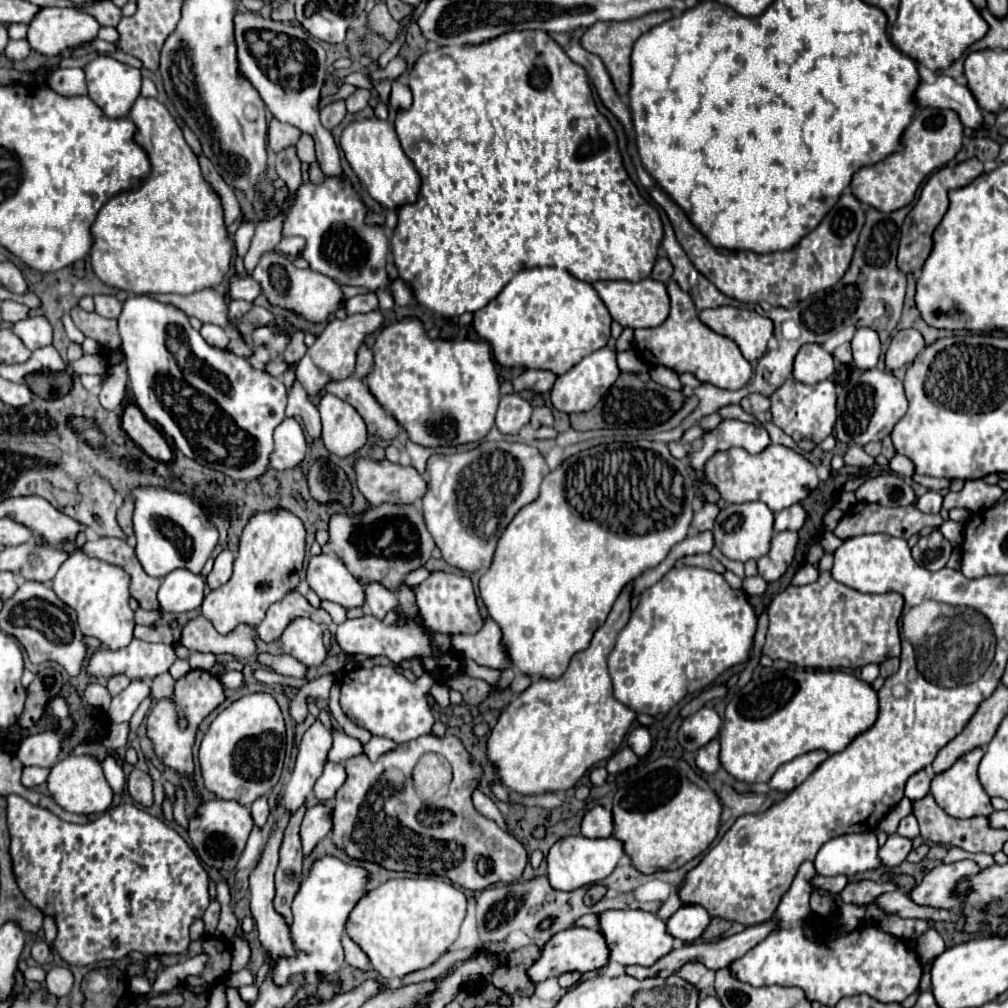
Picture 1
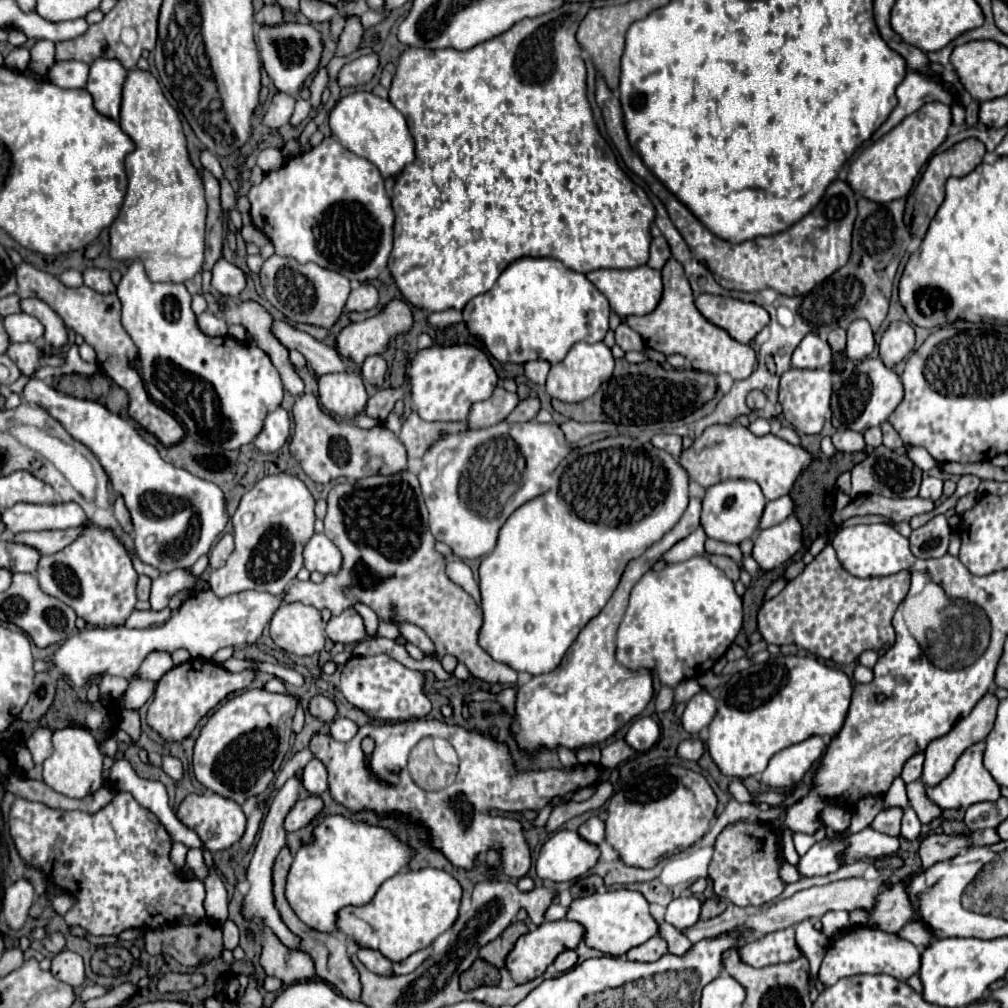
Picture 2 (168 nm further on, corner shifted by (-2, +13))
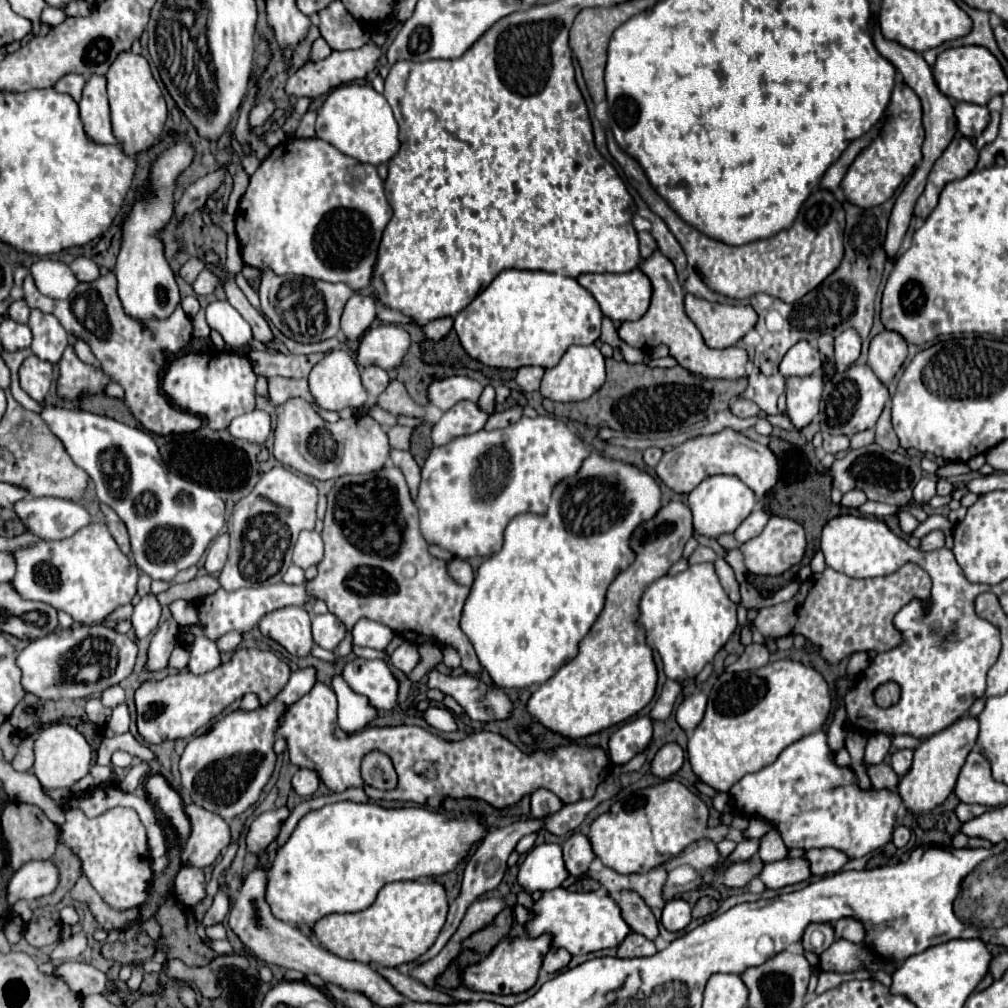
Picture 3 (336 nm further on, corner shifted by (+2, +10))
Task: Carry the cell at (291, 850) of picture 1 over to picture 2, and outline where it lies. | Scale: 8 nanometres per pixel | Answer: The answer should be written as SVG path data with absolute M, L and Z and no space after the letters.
M288 846L282 848L282 852L276 856L276 862L274 862L274 868L272 868L272 882L274 882L274 904L284 920L284 924L290 928L290 932L294 932L300 940L302 940L302 950L314 960L314 968L316 968L316 976L324 982L328 982L330 986L334 986L342 996L350 998L350 1000L356 1000L360 998L360 978L358 978L358 970L352 966L348 954L346 954L346 944L348 944L348 936L342 936L342 932L332 932L332 934L324 934L324 932L316 932L316 930L310 930L296 914L294 910L290 908L288 900L286 900L286 894L284 894L284 888L286 888L286 876L290 872L290 864L292 864L292 852Z

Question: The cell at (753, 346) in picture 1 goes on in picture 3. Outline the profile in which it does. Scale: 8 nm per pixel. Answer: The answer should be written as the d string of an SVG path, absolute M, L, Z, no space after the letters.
M690 293L684 297L684 305L686 315L694 321L704 343L712 349L736 345L736 341L756 325L756 311L750 305L710 303Z

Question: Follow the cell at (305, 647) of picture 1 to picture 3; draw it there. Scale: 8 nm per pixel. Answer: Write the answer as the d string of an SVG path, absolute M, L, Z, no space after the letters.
M282 607L270 611L258 623L260 633L278 641L290 655L306 657L314 645L310 615L302 607Z

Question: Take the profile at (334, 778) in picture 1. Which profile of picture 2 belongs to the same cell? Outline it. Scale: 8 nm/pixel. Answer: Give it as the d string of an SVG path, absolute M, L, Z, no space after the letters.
M312 758L304 766L302 784L310 794L316 794L316 796L320 796L324 790L328 790L328 770L318 758Z

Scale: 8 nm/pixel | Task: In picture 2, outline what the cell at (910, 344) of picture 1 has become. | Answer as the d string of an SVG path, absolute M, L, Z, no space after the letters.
M892 322L880 342L880 358L892 368L914 350L914 328L908 322Z

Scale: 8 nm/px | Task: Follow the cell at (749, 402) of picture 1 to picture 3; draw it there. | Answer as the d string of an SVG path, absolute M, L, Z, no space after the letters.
M738 397L738 399L730 405L730 411L732 411L736 417L742 417L742 419L746 419L746 417L754 417L754 415L760 415L758 405L756 405L754 401L748 401L748 399L742 399L742 397Z

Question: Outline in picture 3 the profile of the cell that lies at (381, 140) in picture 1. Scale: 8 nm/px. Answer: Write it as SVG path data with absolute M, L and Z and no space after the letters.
M338 85L338 87L334 87L334 91L330 91L330 95L326 97L326 101L322 103L322 107L318 111L316 137L328 141L338 151L342 151L344 155L354 157L362 163L372 163L372 165L380 165L380 163L390 161L400 147L398 123L392 115L392 109L390 109L388 101L384 99L384 95L376 93L374 87L370 87L370 85Z

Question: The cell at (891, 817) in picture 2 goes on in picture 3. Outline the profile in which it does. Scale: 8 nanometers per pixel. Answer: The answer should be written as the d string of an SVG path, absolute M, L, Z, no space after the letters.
M816 731L812 735L802 737L800 741L788 745L778 759L746 777L742 777L734 787L730 787L732 809L736 815L744 815L748 819L760 817L772 823L780 833L788 849L824 849L834 847L846 853L850 859L862 857L869 853L880 854L884 845L890 841L894 831L894 817L900 807L900 797L896 791L878 791L876 787L864 791L858 785L858 779L850 767L838 767L834 755L828 747L826 731Z

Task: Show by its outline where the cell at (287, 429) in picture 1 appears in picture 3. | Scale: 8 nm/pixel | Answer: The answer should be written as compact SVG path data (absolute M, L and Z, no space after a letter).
M250 411L246 415L238 415L230 421L228 431L234 437L246 439L250 443L264 443L266 437L272 431L272 423L270 423L270 415L266 411Z

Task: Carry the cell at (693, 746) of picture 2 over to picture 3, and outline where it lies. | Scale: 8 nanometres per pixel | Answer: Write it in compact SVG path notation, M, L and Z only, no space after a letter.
M668 743L652 759L650 773L654 777L666 779L666 777L674 775L682 767L682 763L684 763L684 751L682 751L682 747L678 743Z

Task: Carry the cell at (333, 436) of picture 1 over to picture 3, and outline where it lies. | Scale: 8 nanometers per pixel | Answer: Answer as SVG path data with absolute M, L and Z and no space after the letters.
M330 351L308 375L310 393L322 409L340 411L344 407L360 407L368 393L360 383L360 373L354 357L344 351Z

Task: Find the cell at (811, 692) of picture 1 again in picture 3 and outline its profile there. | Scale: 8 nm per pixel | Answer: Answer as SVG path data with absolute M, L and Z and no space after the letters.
M774 661L754 671L724 671L708 695L704 719L688 737L690 767L702 783L728 791L744 775L774 763L794 741L820 731L830 707L832 695L824 677L802 663Z

